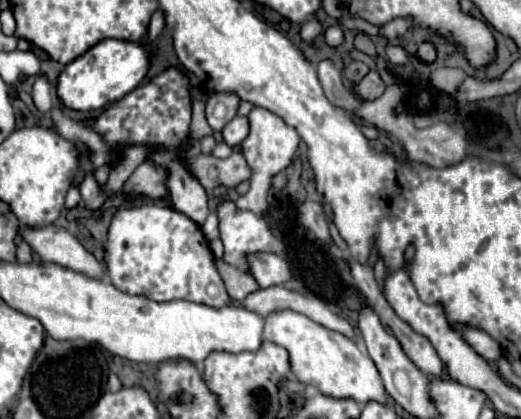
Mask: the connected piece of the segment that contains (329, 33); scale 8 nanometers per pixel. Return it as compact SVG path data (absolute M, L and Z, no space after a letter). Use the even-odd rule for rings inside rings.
M331 26L331 28L327 28L327 30L323 32L323 36L325 36L325 42L327 42L329 46L333 46L333 48L341 46L343 40L345 40L345 34L343 34L343 28L341 28L341 26Z

